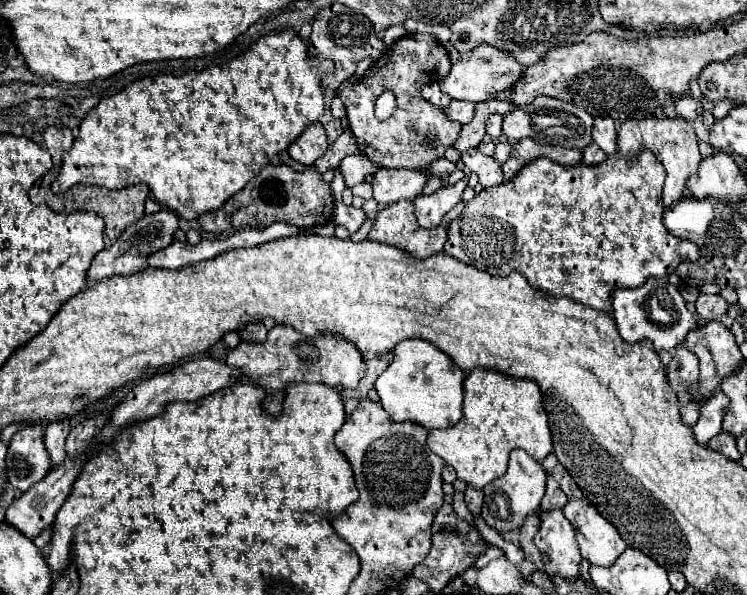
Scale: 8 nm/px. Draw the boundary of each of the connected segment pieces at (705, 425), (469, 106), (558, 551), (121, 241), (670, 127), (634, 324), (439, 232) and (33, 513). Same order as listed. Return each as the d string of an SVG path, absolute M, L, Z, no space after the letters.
M717 392L705 402L699 400L699 406L699 420L693 426L693 434L699 444L707 444L715 434L721 432L721 422L729 408L729 398L723 392Z
M451 100L449 106L445 106L443 110L445 110L445 114L447 114L449 120L459 122L459 124L467 124L473 118L473 108L475 108L473 102L467 102L467 100Z
M541 510L541 524L535 534L535 544L547 554L549 562L545 566L547 574L559 574L563 578L579 578L579 546L575 540L575 530L563 518L563 510Z
M161 210L155 214L143 216L139 222L135 222L135 226L129 226L111 246L97 252L97 256L93 258L91 268L89 268L89 282L109 278L111 274L139 272L141 268L147 266L147 262L145 262L147 254L151 254L153 250L159 250L159 248L167 248L173 242L177 230L179 230L179 220L171 210Z
M649 116L643 120L631 118L623 122L617 130L617 150L623 156L633 156L633 152L637 154L639 148L649 148L667 170L667 178L663 186L663 204L671 206L673 202L681 200L687 178L697 170L701 162L701 152L697 146L693 124L685 118L657 118L657 116Z
M649 278L641 288L633 290L615 290L611 294L611 304L621 338L625 342L639 342L647 338L655 344L657 352L673 350L675 346L685 342L687 332L697 328L693 314L687 310L679 290L673 284L669 284L667 278Z
M399 200L377 212L369 240L393 244L413 256L427 258L443 250L443 244L447 242L447 230L443 226L433 230L421 228L413 214L413 202Z
M83 454L83 458L77 460L77 462L71 462L71 460L67 458L63 466L49 470L49 474L47 474L41 482L37 482L35 486L31 486L31 490L27 490L21 498L17 498L17 500L9 506L5 522L11 524L13 528L17 528L17 530L19 530L21 534L25 534L27 538L35 538L41 530L49 528L49 526L53 524L53 520L55 520L57 510L59 510L61 504L67 500L67 496L69 496L69 492L71 492L71 486L73 486L75 478L77 478L79 472L81 472L83 460L85 460L85 454Z

